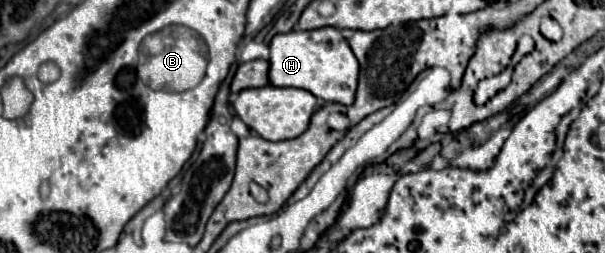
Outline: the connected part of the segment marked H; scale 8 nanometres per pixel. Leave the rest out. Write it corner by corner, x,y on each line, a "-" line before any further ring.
321,27
313,31
289,31
275,35
271,41
271,59
269,59
269,81
275,87
299,87
311,91
317,99
333,101
341,105
353,105
357,79
359,79
359,61
353,55
349,43
335,27

